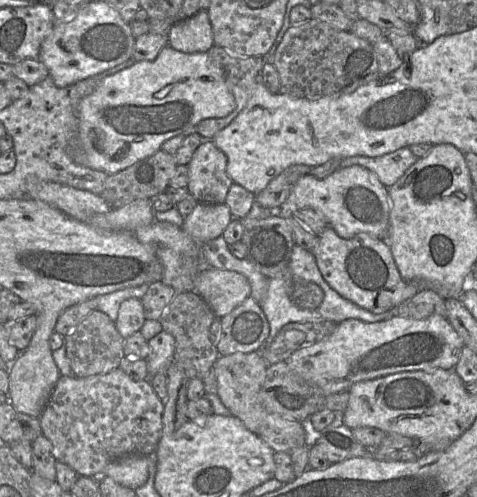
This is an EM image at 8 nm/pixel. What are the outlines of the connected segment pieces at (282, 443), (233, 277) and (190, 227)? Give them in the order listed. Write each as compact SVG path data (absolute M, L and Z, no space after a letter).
M260 351L218 356L213 366L217 378L217 395L221 402L228 408L231 415L239 418L274 452L288 453L306 444L306 432L300 421L270 413L264 409L259 401L259 393L268 368L268 364L261 356Z
M204 266L195 279L194 291L221 319L250 296L251 286L238 272Z
M199 202L192 213L185 217L181 228L197 245L202 247L206 242L223 235L233 218L225 203L207 204Z

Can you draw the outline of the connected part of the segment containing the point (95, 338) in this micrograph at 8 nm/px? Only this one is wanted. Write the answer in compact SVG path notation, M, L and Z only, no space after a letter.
M95 309L68 335L64 337L66 356L72 373L79 378L106 374L119 368L124 354L125 338L107 314Z

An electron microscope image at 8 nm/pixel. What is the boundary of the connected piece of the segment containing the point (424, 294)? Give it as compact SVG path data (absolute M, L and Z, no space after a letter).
M421 289L397 306L398 316L424 319L432 314L446 317L445 298L431 289Z

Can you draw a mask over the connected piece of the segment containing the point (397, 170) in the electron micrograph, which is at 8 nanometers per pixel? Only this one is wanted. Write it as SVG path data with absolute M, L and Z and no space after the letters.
M408 147L377 157L352 156L342 159L339 168L352 165L363 166L376 174L380 182L387 188L394 183L412 166L418 157Z

